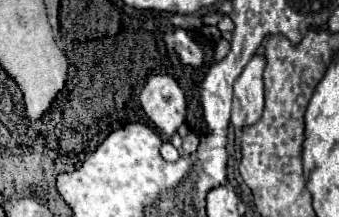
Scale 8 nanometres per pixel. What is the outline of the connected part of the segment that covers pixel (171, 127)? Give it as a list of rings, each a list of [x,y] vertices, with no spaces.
[[[169,74],[151,76],[139,96],[147,118],[171,138],[186,119],[186,100],[183,90]]]

